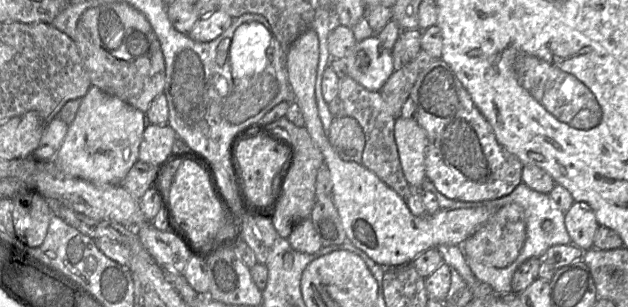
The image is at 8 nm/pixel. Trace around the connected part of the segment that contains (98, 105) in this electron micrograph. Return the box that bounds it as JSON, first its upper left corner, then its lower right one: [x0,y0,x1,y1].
[55,85,145,184]

